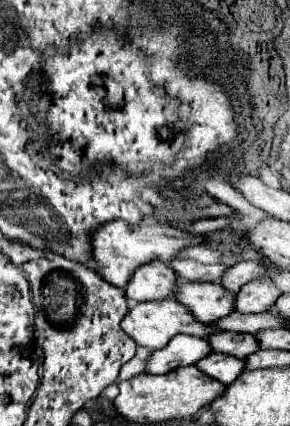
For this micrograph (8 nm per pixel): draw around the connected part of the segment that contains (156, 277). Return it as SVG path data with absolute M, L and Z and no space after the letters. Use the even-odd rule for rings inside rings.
M149 262L135 270L127 284L127 298L137 302L173 298L177 292L179 276L163 262Z

